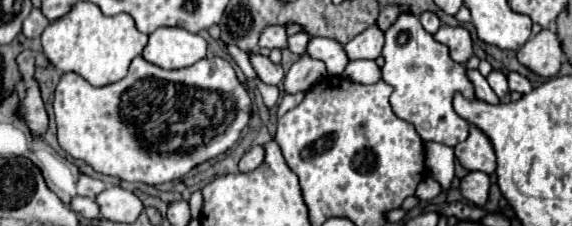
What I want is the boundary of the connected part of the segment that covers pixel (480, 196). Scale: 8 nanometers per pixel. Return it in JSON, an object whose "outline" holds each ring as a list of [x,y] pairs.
{"outline":[[[473,171],[473,173],[467,173],[463,179],[461,179],[461,195],[475,203],[477,207],[483,207],[489,199],[489,175],[481,173],[481,171]]]}

